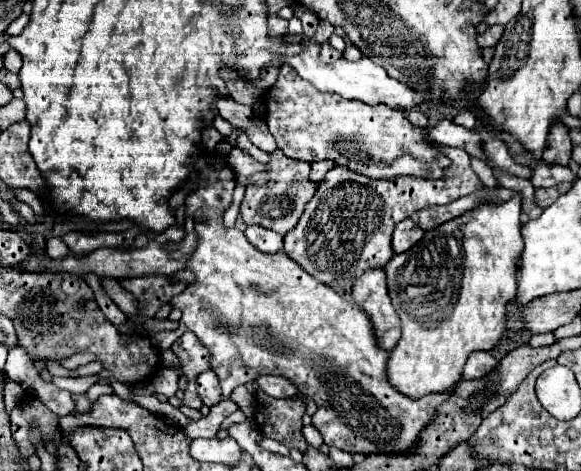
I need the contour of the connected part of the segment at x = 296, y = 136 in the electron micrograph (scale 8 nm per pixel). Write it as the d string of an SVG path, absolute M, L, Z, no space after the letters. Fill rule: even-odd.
M285 66L279 74L279 80L275 86L271 86L263 98L267 116L265 122L269 126L269 132L277 140L277 146L289 156L305 162L315 162L323 158L333 158L335 164L349 166L355 172L367 174L369 178L391 178L397 174L411 174L421 178L441 178L443 170L451 164L447 156L439 154L431 142L425 140L425 132L419 126L413 126L403 112L389 108L387 104L363 104L359 100L345 100L339 94L327 94L319 92L311 82L299 78L299 74Z

